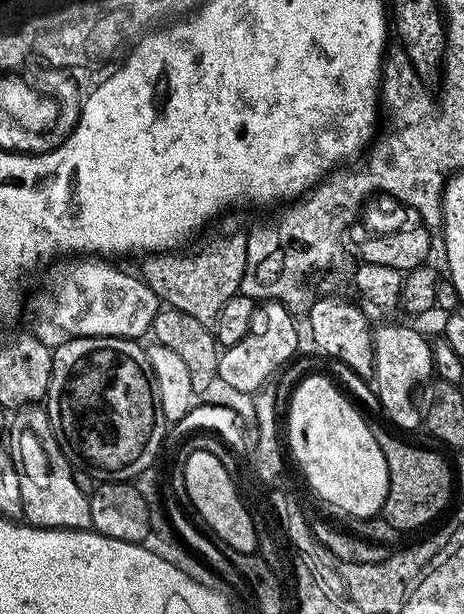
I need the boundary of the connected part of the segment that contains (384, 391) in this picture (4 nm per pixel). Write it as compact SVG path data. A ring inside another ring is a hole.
M386 323L383 327L375 326L374 333L374 378L373 386L378 386L378 403L382 406L382 411L398 427L403 427L406 431L419 430L420 427L420 407L414 404L414 390L418 383L422 383L426 378L435 374L434 357L431 340L426 340L414 327L405 327L402 323Z

